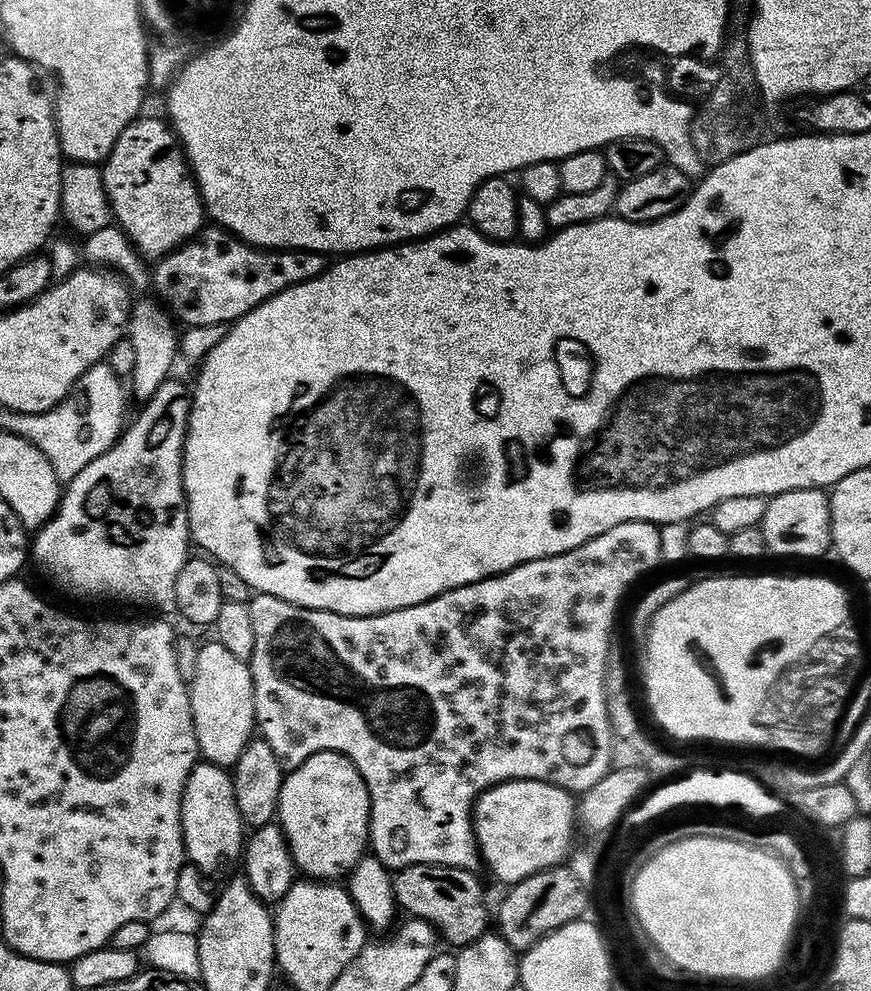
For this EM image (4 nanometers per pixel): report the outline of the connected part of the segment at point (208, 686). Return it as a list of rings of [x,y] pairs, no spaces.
[[[215,642],[201,643],[188,697],[192,703],[194,734],[198,738],[201,757],[209,764],[235,765],[244,747],[253,739],[256,728],[251,667],[234,658],[226,646]]]

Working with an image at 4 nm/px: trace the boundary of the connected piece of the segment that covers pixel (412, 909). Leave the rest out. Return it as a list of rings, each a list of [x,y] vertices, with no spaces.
[[[423,864],[401,868],[393,875],[392,893],[396,896],[397,905],[408,911],[409,917],[424,920],[436,929],[441,937],[444,936],[455,946],[463,946],[474,942],[479,936],[487,933],[490,928],[490,904],[484,901],[484,888],[480,885],[481,877],[465,868],[451,868],[441,864]]]

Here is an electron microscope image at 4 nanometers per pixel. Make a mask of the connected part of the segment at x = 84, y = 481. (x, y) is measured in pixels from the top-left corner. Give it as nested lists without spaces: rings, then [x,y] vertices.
[[[169,378],[154,390],[154,394],[149,400],[143,401],[140,413],[132,420],[132,425],[123,429],[122,435],[111,448],[86,470],[78,470],[78,474],[73,480],[67,481],[63,489],[60,504],[56,507],[56,514],[49,518],[44,525],[35,533],[30,544],[30,556],[44,572],[52,575],[52,580],[56,584],[61,584],[72,596],[85,596],[88,600],[133,600],[136,604],[168,604],[175,605],[176,583],[178,574],[182,570],[185,560],[189,559],[188,544],[190,548],[190,533],[188,531],[188,506],[184,502],[184,438],[188,435],[188,414],[190,411],[190,388],[184,384],[179,384],[176,378]]]

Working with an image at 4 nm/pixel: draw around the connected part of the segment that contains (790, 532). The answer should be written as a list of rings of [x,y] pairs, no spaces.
[[[795,488],[771,497],[759,527],[764,531],[768,552],[776,556],[820,556],[824,551],[827,553],[832,543],[828,498],[829,493],[819,488]]]

